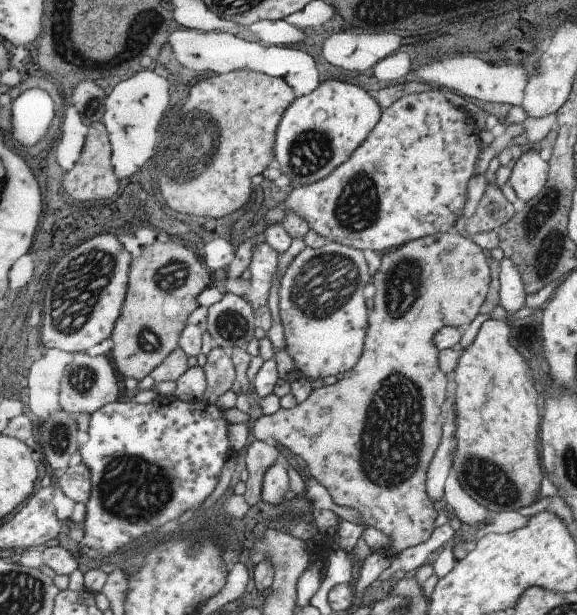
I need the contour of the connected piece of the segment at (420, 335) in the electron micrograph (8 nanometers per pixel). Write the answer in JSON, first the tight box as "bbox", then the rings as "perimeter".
{"bbox":[251,231,491,558],"perimeter":[[[450,231],[446,233],[435,233],[429,237],[421,237],[419,241],[413,241],[409,245],[403,245],[401,249],[389,253],[383,257],[383,265],[381,269],[374,273],[372,281],[376,295],[374,296],[373,309],[369,313],[369,333],[368,341],[365,344],[364,356],[357,363],[355,369],[351,369],[341,381],[331,386],[323,386],[315,389],[307,401],[296,405],[291,409],[281,409],[271,416],[261,416],[251,427],[251,433],[258,439],[269,441],[273,439],[277,444],[281,444],[288,448],[301,463],[305,464],[307,471],[313,477],[313,481],[324,486],[328,493],[332,496],[334,503],[341,507],[351,507],[361,514],[364,527],[376,527],[385,535],[391,538],[392,544],[386,550],[387,555],[391,558],[405,552],[411,547],[421,545],[425,541],[431,539],[433,531],[435,531],[435,521],[440,513],[433,507],[433,501],[428,495],[428,476],[429,467],[431,467],[433,459],[436,457],[437,451],[440,449],[444,437],[444,425],[441,425],[441,413],[443,413],[443,401],[451,395],[453,386],[447,375],[443,373],[443,369],[439,367],[440,350],[436,345],[437,333],[441,332],[446,326],[465,327],[469,323],[473,323],[481,311],[481,305],[487,301],[489,295],[489,287],[491,287],[491,269],[489,269],[489,259],[483,253],[480,245],[473,241],[473,237],[464,233]]]}

